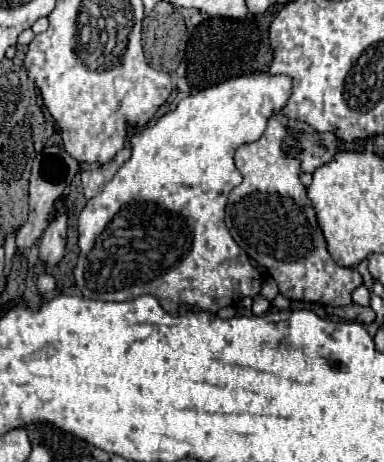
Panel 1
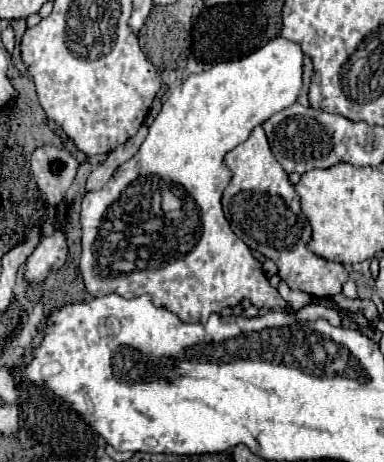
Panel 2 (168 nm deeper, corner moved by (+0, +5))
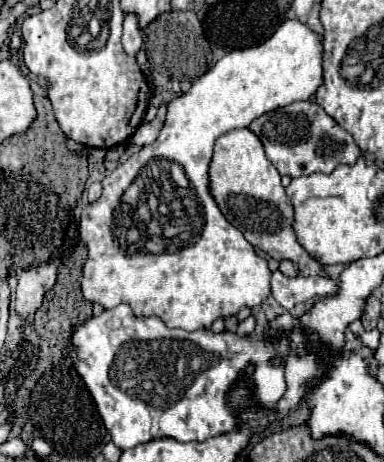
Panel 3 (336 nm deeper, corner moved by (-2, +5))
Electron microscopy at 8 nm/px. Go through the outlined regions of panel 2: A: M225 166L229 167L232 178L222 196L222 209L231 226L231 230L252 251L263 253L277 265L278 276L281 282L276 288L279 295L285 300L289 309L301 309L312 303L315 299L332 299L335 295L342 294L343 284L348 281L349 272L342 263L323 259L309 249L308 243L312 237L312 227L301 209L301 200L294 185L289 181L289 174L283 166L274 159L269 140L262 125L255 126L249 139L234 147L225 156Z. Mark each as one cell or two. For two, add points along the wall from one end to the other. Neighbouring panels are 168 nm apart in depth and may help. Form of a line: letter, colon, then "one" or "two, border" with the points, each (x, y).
A: two, border (281, 281), (289, 287), (306, 292), (315, 298)

